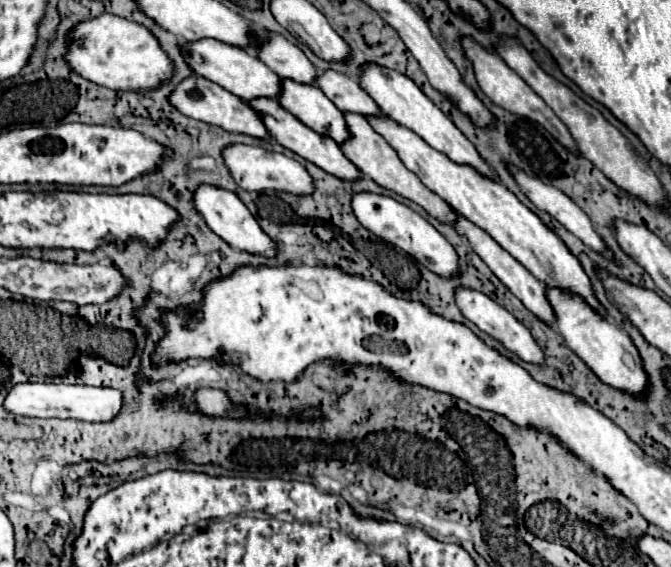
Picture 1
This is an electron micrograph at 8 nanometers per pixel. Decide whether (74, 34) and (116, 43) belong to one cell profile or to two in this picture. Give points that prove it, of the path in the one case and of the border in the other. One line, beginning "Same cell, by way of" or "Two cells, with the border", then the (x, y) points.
Same cell, by way of (95, 31)

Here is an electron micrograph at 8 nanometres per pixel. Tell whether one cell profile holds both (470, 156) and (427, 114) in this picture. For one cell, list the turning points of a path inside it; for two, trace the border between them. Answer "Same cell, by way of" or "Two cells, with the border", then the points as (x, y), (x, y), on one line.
Same cell, by way of (454, 142)

